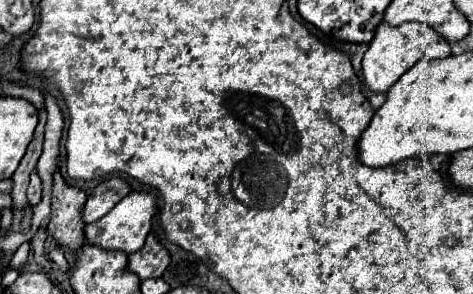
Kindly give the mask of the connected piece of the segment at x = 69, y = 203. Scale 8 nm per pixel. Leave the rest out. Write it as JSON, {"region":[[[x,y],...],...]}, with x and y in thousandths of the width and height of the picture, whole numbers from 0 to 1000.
{"region":[[[125,575],[112,588],[112,636],[108,636],[108,752],[99,786],[116,806],[116,820],[150,854],[163,854],[171,827],[180,827],[175,799],[175,745],[171,711],[184,684],[184,656],[171,643],[150,643]]]}

